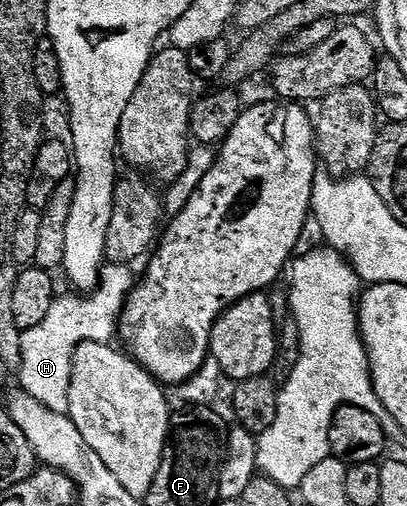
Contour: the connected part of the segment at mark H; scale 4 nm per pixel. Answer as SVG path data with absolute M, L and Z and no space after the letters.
M106 262L102 271L98 273L98 286L94 290L89 291L85 296L74 296L78 298L55 297L47 318L42 323L36 324L36 328L22 331L22 339L20 340L20 352L22 353L21 389L36 400L40 400L40 404L44 404L44 408L50 408L52 412L69 415L72 364L74 363L76 348L85 342L109 343L110 337L115 337L118 334L118 323L122 321L122 310L126 307L126 302L130 299L130 294L136 285L136 274L134 278L132 271L130 266Z

